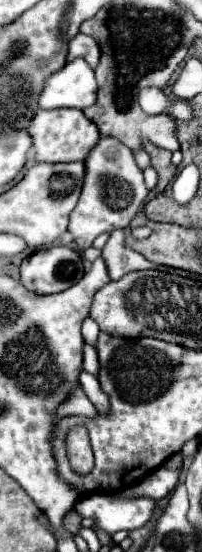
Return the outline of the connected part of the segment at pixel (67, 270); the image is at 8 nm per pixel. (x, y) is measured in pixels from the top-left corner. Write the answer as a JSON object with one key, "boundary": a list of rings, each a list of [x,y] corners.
{"boundary":[[[63,245],[39,249],[21,263],[23,287],[39,295],[61,293],[75,285],[83,275],[81,255]]]}

